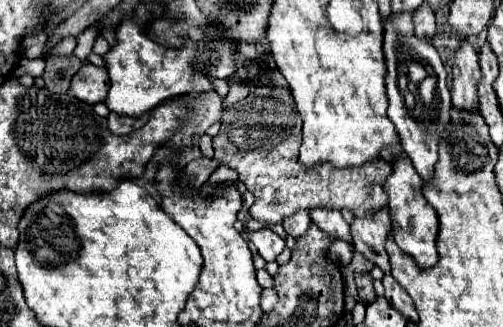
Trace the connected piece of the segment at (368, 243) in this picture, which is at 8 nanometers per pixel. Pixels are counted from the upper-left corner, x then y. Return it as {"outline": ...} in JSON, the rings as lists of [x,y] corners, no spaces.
{"outline":[[[381,209],[373,217],[355,219],[351,225],[353,247],[373,265],[377,265],[385,275],[391,273],[389,255],[385,251],[385,241],[389,237],[389,217],[387,209]]]}

